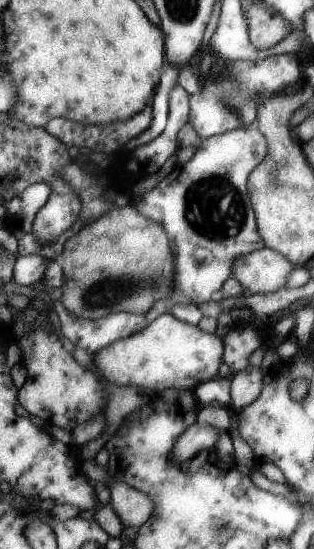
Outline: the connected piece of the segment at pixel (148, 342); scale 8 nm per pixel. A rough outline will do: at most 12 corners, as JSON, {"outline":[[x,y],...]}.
{"outline":[[168,311],[93,357],[113,384],[191,390],[223,344]]}

